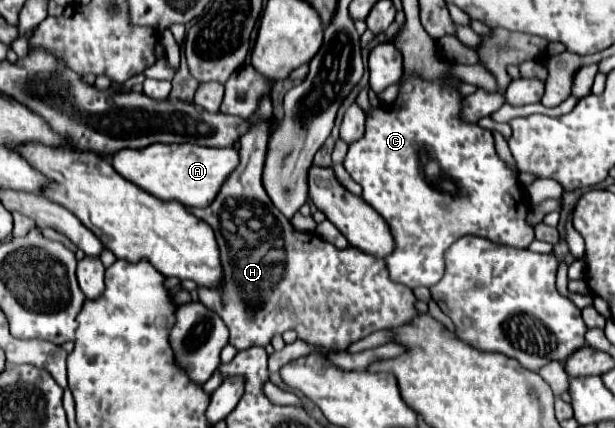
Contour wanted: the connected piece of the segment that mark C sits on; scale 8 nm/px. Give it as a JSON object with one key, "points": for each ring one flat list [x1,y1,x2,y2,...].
{"points":[[407,79,401,85,399,97,395,99,395,103,391,107,371,107,367,113,367,123,365,123,365,133,361,139,353,141,349,145,347,157,345,157,345,169,347,173,353,177,355,183,359,183,363,187,363,199,387,221,387,225,393,231,395,237,395,251,393,255,389,255,387,261,387,269,391,273,391,279,397,283,403,283,411,289,415,287,433,287,437,285,437,281,441,281,443,271,445,271,445,251,451,247,451,243,455,243,459,237,463,235,481,235,487,237,491,241,499,241,501,245,509,245,509,247,517,247,517,249,525,249,529,247,529,243,535,239,533,237,533,227,527,223,527,215,531,211,531,203,529,197,523,189,523,185,519,183,515,171,497,155,495,145,493,145,493,135,489,129,481,129,479,125,473,123,463,123,459,119,459,99,463,99,455,89,443,89,441,87,441,79,435,81,423,81,423,79]]}

